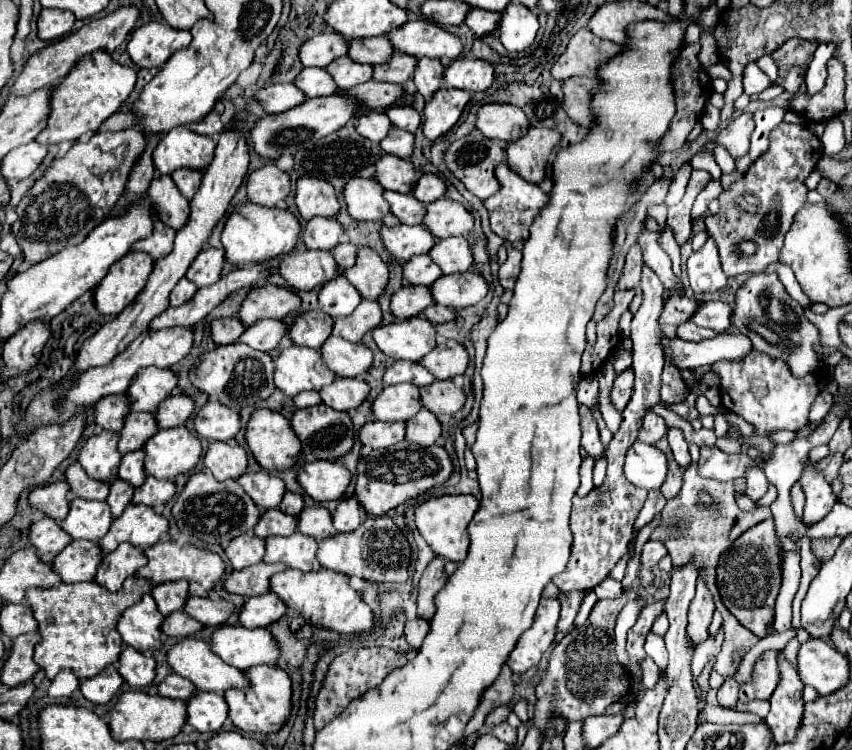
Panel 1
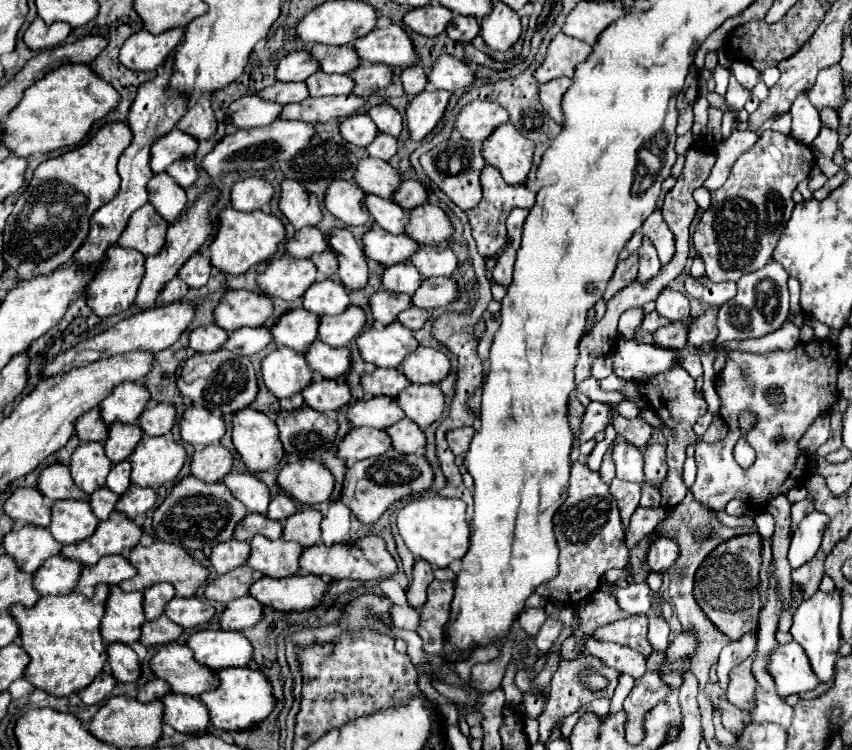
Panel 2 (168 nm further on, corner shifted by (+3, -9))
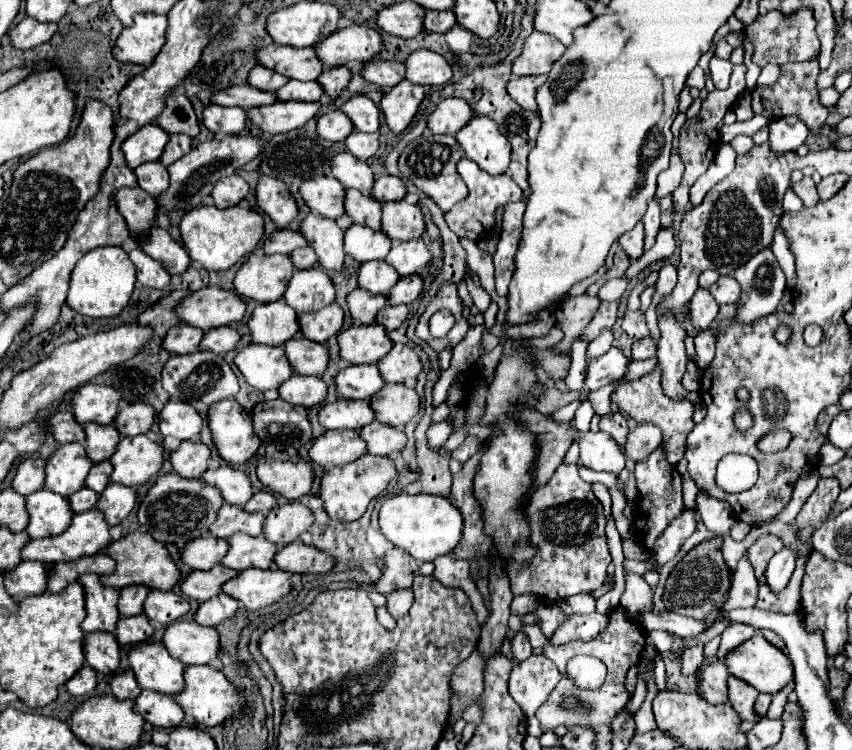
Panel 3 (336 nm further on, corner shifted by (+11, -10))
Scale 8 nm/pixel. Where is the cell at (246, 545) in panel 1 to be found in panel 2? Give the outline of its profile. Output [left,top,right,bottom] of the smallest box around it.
[210,541,250,575]

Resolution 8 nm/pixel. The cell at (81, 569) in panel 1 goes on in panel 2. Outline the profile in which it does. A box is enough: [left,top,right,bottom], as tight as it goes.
[34,555,82,595]

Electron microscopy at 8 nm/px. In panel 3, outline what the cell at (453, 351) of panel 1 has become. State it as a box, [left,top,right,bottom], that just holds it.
[378,344,422,384]

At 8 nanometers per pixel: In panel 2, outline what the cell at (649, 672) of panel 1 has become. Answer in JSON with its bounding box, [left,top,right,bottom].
[584,639,646,679]

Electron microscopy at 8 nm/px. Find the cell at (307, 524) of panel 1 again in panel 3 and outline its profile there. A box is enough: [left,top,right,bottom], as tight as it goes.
[264,502,314,548]

